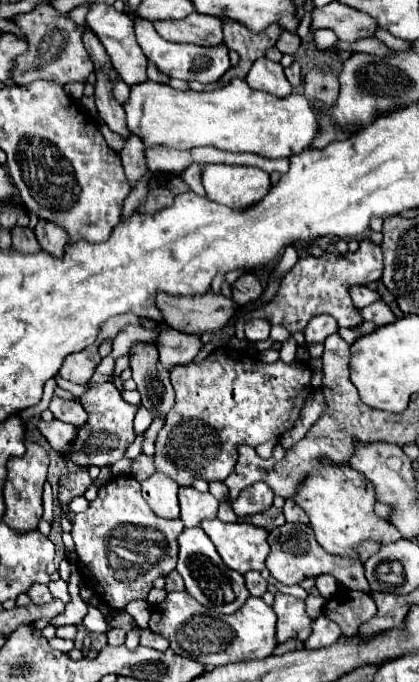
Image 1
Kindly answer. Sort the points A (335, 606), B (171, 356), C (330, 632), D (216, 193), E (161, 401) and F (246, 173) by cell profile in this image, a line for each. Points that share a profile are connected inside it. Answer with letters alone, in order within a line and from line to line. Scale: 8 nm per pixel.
A
B
C
D F
E

